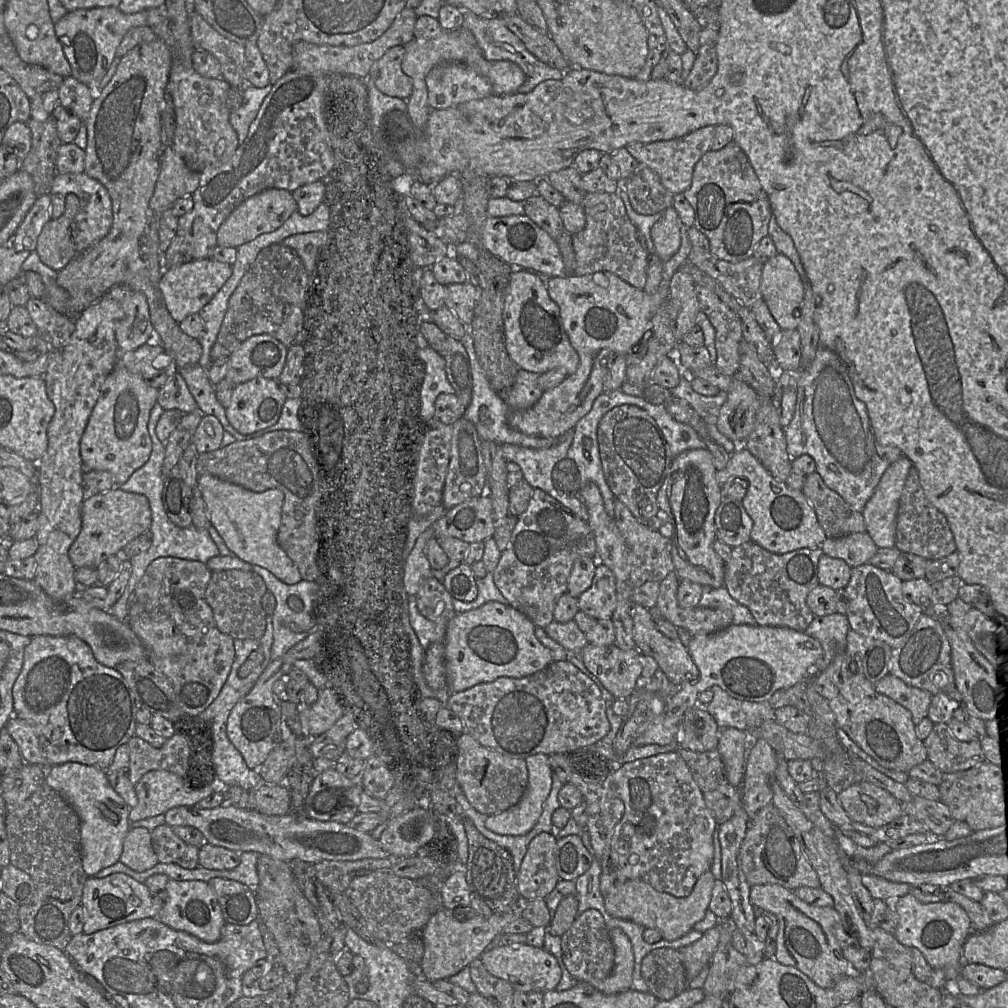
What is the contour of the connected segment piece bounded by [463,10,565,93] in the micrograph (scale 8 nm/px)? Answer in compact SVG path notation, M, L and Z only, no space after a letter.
M463 10L463 26L470 30L476 38L484 57L489 61L507 60L517 64L526 76L525 82L515 93L529 93L545 80L560 80L564 72L553 68L534 57L498 16L481 16L469 10Z

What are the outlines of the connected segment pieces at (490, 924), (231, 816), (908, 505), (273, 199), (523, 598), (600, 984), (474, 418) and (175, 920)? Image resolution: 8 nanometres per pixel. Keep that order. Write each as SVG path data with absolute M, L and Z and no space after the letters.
M519 898L517 905L505 913L493 913L489 917L475 915L466 921L456 920L449 910L438 910L420 932L424 944L424 956L420 963L422 977L432 983L448 980L475 959L480 959L490 942L500 936L510 922L521 917L523 903L522 898Z
M222 805L213 809L178 806L165 814L169 827L193 827L204 836L204 843L223 847L236 853L255 852L284 862L301 860L308 864L322 861L357 861L365 858L390 858L370 833L347 824L313 820L304 815L266 815L253 809Z
M912 465L900 497L896 521L895 547L927 560L937 560L957 551L946 517L926 498L918 470Z
M276 188L266 189L246 199L231 212L217 231L217 244L220 247L238 248L262 234L277 230L296 210L297 203L291 192Z
M534 488L528 507L518 517L509 543L492 573L494 583L511 607L526 615L537 628L546 628L554 620L557 601L568 592L573 564L580 557L596 558L595 537L588 523L542 489Z
M612 928L609 935L614 947L614 967L611 974L588 984L605 994L614 994L631 988L634 969L634 955L628 936L620 928Z
M469 330L460 339L464 346L470 361L471 376L473 383L473 392L470 405L466 408L463 417L473 423L481 440L493 441L497 444L513 444L528 448L542 449L553 446L563 437L539 437L526 435L508 424L507 415L509 407L501 399L500 395L491 387L483 369L480 366L476 356L473 344L473 338Z
M169 879L165 886L167 898L156 919L175 930L187 932L206 943L217 942L226 921L221 908L207 882L199 880L177 881Z

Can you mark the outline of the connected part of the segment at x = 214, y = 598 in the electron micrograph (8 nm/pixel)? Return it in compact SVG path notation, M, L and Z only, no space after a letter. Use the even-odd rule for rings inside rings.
M214 571L205 590L205 600L220 632L233 639L260 639L266 629L266 613L261 604L267 592L263 579L252 571Z

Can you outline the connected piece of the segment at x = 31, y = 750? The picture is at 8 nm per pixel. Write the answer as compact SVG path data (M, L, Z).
M13 715L5 727L17 743L25 763L48 768L46 758L40 748L38 737L30 723Z

